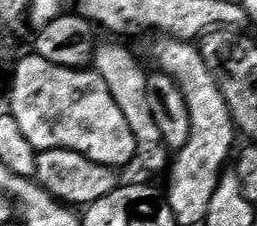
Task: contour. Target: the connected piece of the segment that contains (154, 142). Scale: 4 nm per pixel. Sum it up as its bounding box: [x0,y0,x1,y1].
[92,44,170,174]

